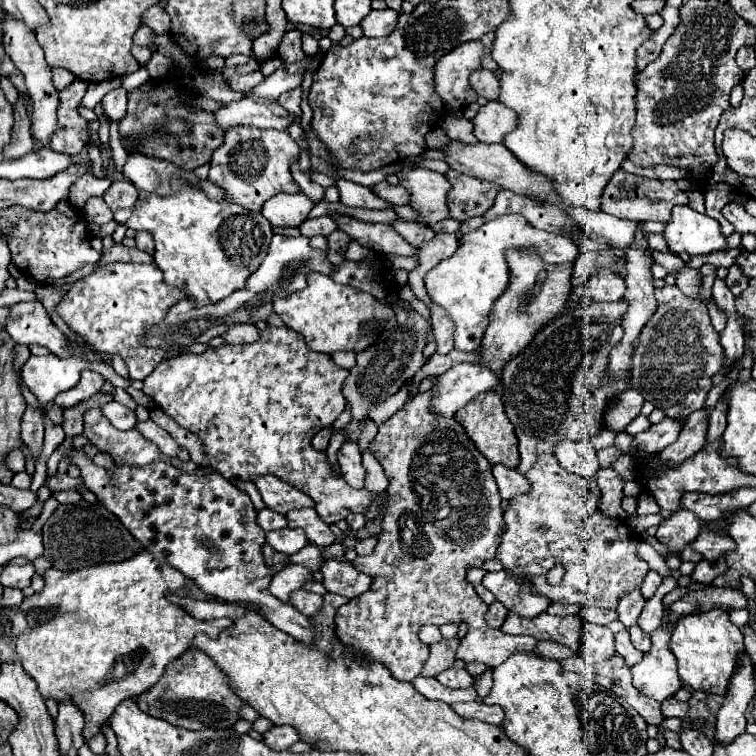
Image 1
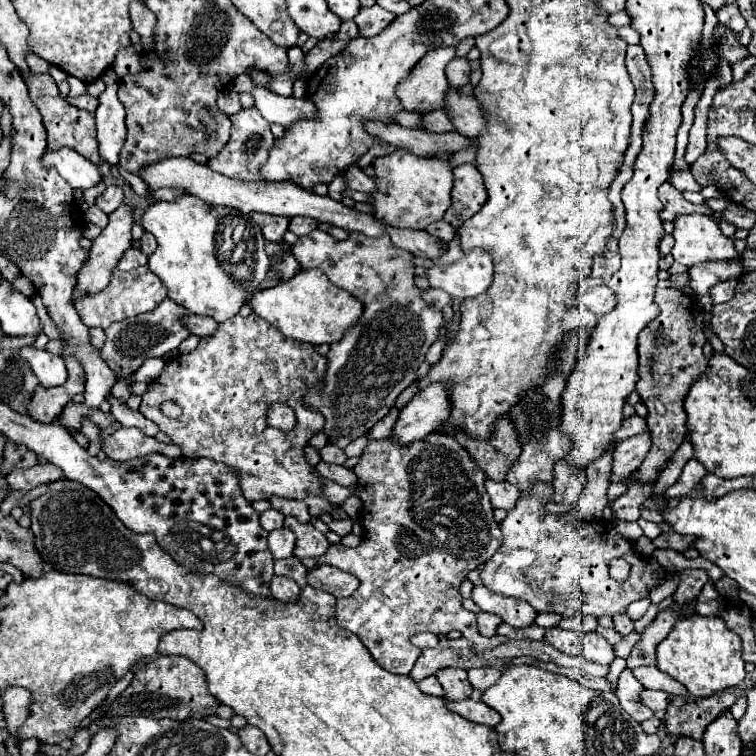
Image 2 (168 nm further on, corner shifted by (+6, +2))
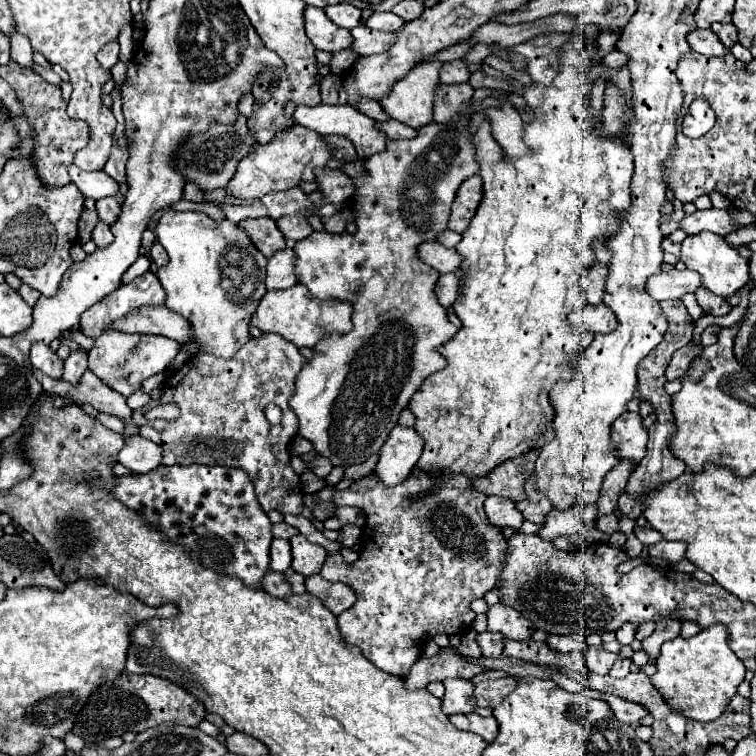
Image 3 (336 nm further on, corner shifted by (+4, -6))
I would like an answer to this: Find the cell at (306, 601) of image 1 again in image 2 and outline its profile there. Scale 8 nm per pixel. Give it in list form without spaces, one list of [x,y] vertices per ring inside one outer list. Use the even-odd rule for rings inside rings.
[[[273,577],[273,581],[271,581],[273,599],[279,599],[283,603],[293,603],[293,601],[297,601],[299,593],[301,593],[301,589],[299,589],[299,585],[293,579]]]

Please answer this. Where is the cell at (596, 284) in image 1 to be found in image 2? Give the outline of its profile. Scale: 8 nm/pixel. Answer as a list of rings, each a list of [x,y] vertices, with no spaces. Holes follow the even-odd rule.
[[[597,285],[597,287],[589,289],[587,293],[583,293],[579,297],[579,301],[587,309],[591,309],[595,315],[605,315],[605,313],[609,313],[617,305],[617,295],[607,285]]]

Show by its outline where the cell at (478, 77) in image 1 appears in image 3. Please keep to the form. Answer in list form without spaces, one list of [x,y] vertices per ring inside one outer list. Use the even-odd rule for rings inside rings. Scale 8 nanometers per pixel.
[[[463,59],[451,61],[451,63],[443,63],[443,69],[439,69],[439,77],[441,83],[445,85],[457,85],[457,83],[465,83],[469,81],[469,67]]]

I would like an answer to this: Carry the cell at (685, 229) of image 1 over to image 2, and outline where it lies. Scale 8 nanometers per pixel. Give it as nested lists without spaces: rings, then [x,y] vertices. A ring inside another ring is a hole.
[[[681,215],[675,219],[675,245],[673,257],[681,265],[697,265],[703,261],[735,259],[739,253],[733,247],[733,239],[725,237],[713,217],[705,215]]]

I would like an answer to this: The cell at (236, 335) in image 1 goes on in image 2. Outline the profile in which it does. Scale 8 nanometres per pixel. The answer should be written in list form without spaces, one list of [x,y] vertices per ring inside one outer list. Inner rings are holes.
[[[189,315],[185,317],[185,325],[193,335],[205,337],[205,335],[213,335],[219,327],[217,321],[213,321],[211,317],[203,317],[203,315]]]

